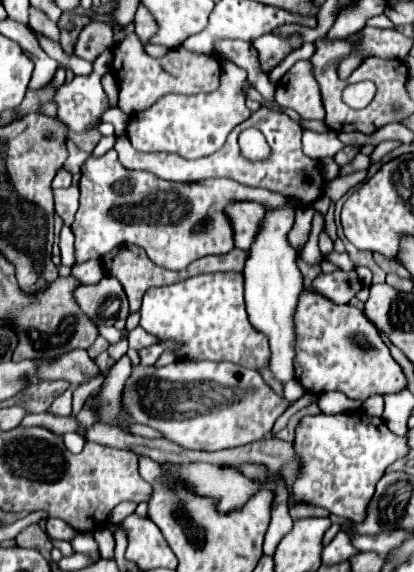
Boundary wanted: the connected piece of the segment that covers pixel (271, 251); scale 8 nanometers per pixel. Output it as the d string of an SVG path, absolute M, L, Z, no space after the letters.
M265 208L261 222L261 232L257 232L245 260L245 304L251 324L269 338L271 362L269 368L273 376L285 384L293 378L293 312L303 290L303 278L297 268L297 254L287 240L289 230L293 228L295 212L293 208Z

